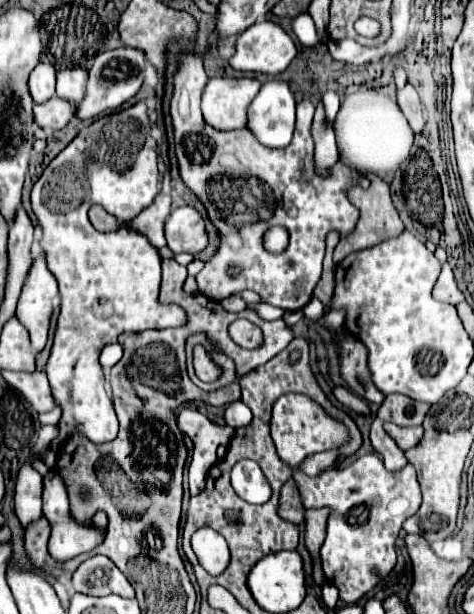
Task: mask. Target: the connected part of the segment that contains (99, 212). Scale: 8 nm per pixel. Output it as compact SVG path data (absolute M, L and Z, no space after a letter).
M99 205L91 207L91 211L89 211L89 219L91 219L93 227L99 229L99 231L111 231L111 229L117 229L117 225L119 225L119 223L115 221L115 217L107 215Z

